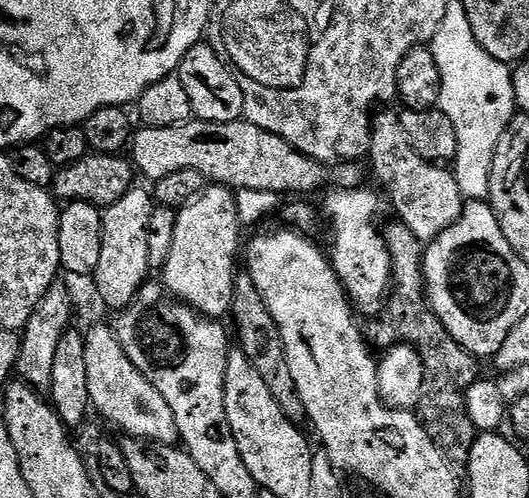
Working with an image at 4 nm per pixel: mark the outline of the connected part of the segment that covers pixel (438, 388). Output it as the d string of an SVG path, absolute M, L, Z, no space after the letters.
M403 225L387 228L386 238L392 254L394 286L387 296L386 306L383 308L385 311L372 327L372 335L370 331L371 342L377 348L382 347L381 349L389 349L396 344L412 344L419 350L425 369L424 392L418 408L419 418L449 460L460 465L467 464L467 450L461 447L460 451L460 435L472 437L477 434L476 426L468 415L466 398L468 390L478 378L477 360L454 342L426 298L421 241Z

